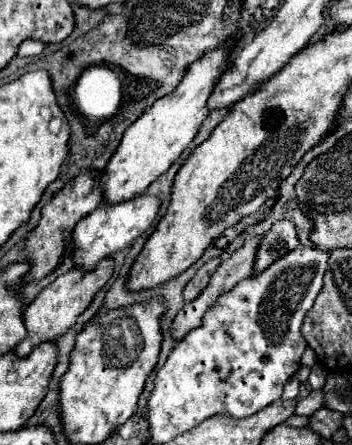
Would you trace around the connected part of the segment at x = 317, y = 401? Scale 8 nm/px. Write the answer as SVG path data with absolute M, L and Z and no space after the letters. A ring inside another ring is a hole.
M311 390L307 398L299 400L295 414L299 414L299 416L311 416L319 408L323 408L323 392L321 390Z

